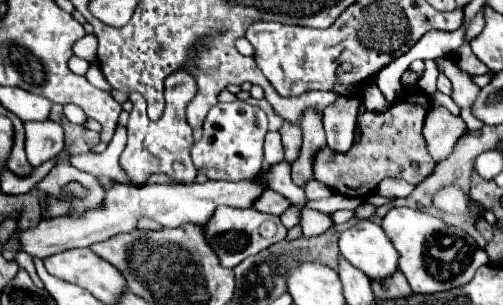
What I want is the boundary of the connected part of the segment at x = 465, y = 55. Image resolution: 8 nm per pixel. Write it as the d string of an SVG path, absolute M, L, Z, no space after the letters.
M463 44L457 52L455 52L455 60L457 64L461 66L461 70L469 72L471 76L479 76L479 74L485 74L487 68L485 64L481 64L481 60L477 60L469 48L469 44Z

